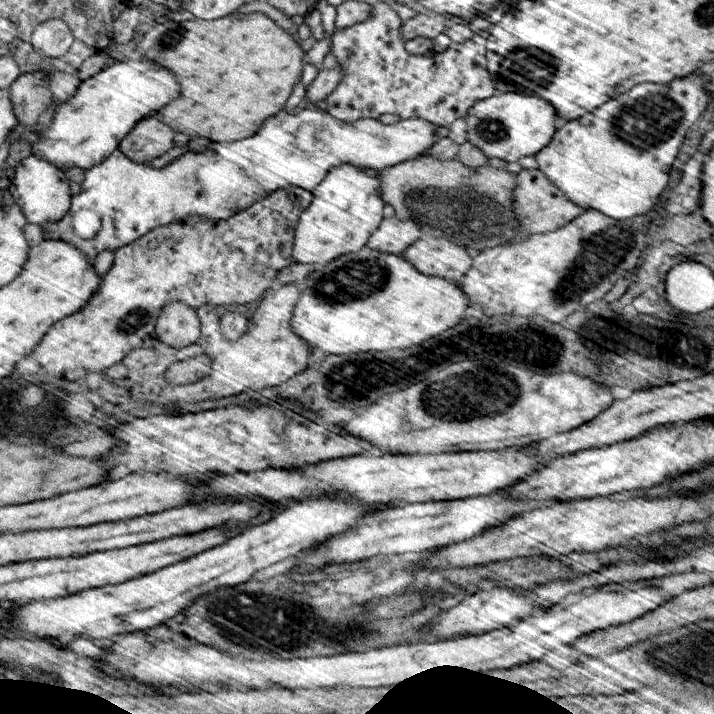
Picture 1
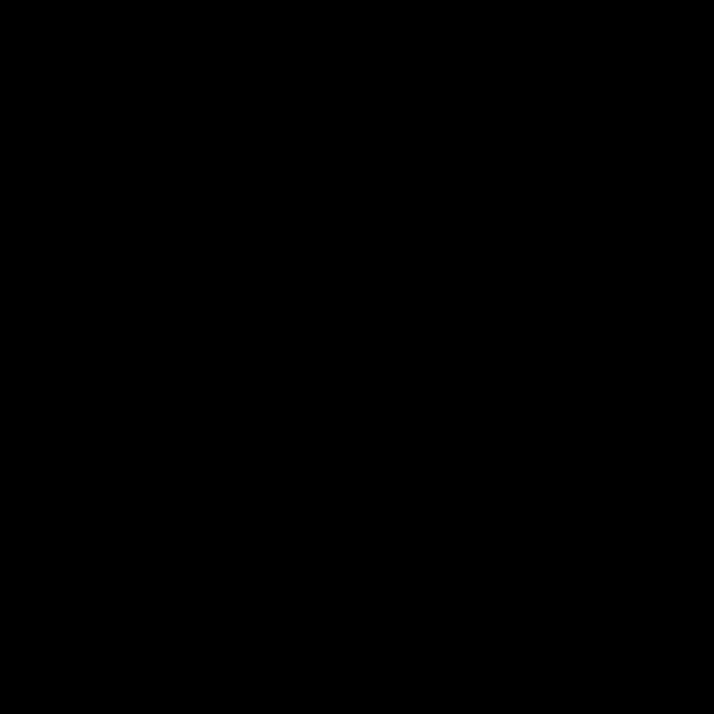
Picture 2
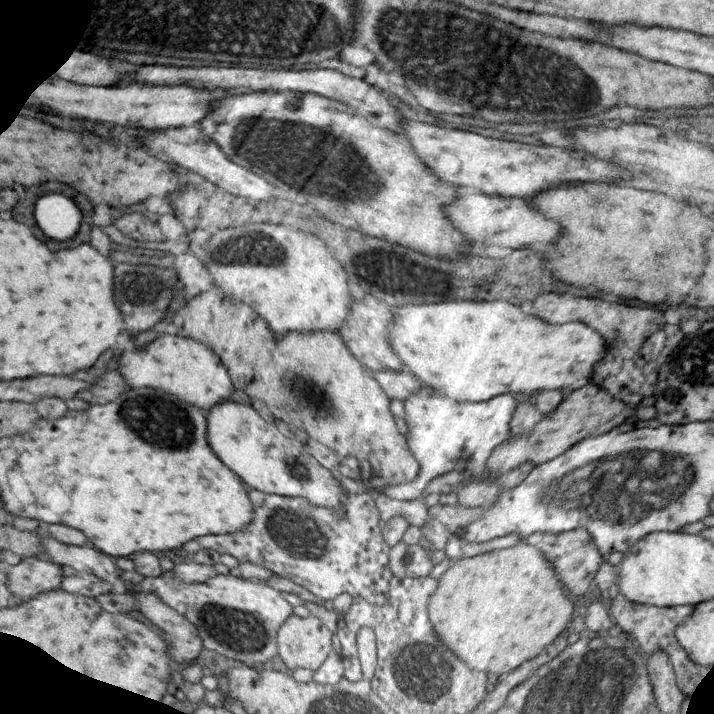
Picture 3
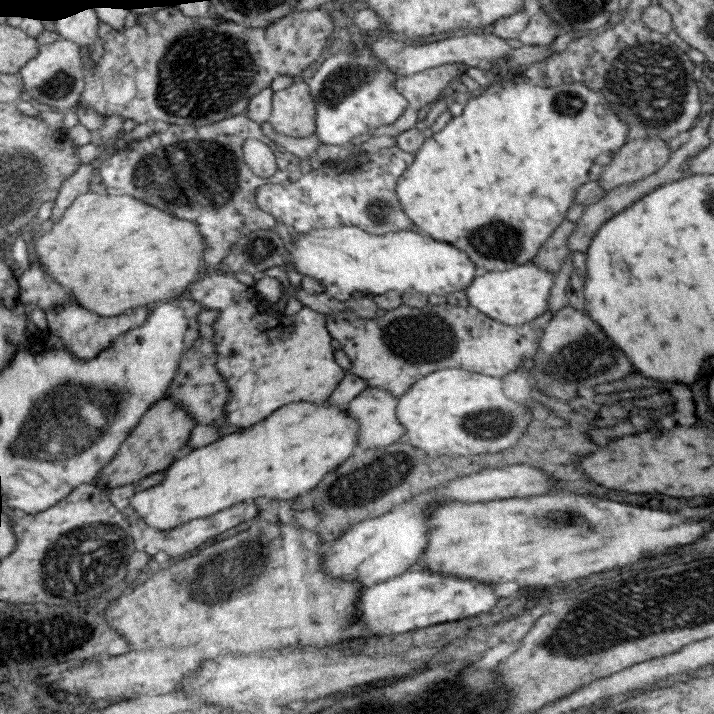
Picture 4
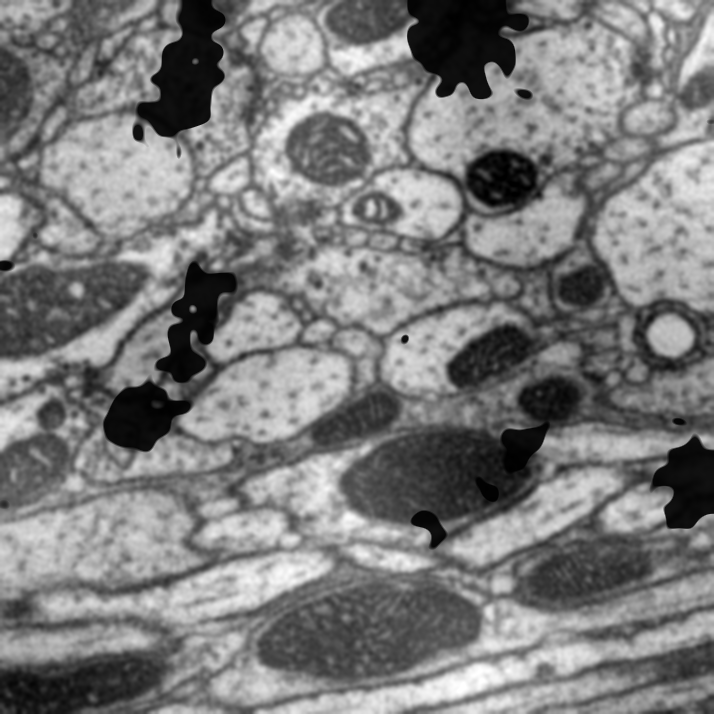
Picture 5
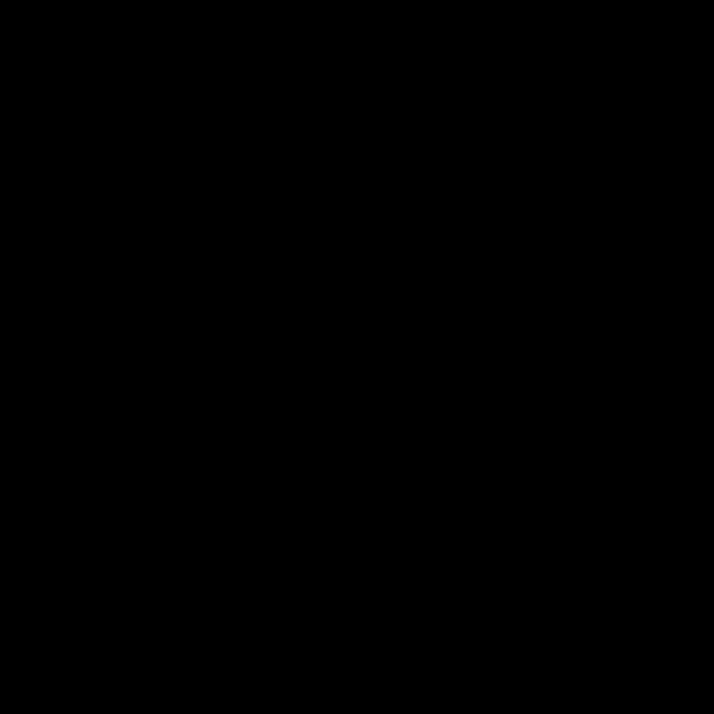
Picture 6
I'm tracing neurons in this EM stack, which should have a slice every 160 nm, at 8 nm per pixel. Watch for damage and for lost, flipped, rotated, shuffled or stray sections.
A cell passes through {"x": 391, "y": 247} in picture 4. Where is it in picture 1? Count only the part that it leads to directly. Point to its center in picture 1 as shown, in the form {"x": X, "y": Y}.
{"x": 509, "y": 126}

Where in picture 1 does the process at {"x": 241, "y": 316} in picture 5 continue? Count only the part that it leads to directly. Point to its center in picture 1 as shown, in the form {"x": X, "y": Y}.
{"x": 349, "y": 206}

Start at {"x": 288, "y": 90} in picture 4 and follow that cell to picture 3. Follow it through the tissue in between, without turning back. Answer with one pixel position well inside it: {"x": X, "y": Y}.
{"x": 301, "y": 642}

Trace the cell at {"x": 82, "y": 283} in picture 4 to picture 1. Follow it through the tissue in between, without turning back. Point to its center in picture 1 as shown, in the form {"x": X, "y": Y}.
{"x": 238, "y": 72}

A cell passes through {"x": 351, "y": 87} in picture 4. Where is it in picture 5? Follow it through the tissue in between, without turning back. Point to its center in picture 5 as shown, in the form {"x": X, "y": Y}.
{"x": 388, "y": 21}

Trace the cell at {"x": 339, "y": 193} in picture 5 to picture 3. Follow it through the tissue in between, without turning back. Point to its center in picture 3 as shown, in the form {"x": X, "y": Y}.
{"x": 312, "y": 548}

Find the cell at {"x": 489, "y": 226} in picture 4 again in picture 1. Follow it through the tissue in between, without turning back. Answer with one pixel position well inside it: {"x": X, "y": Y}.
{"x": 587, "y": 36}

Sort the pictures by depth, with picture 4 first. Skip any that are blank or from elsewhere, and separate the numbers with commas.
4, 3, 5, 1

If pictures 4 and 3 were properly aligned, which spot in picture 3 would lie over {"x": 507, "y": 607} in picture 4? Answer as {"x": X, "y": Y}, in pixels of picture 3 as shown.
{"x": 362, "y": 97}

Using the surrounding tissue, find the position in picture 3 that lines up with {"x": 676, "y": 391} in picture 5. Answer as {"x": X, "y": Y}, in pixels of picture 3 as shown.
{"x": 63, "y": 164}

